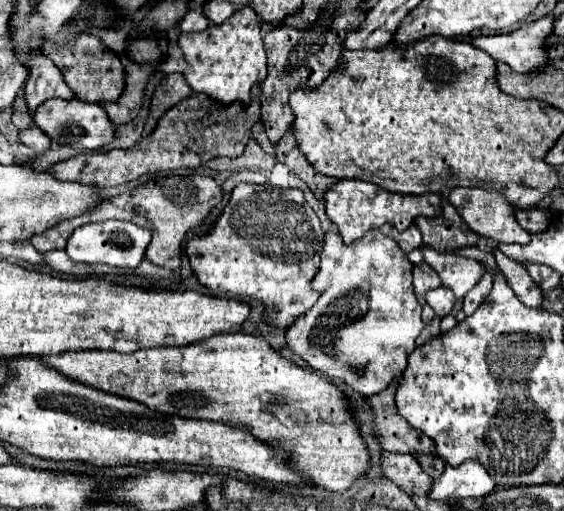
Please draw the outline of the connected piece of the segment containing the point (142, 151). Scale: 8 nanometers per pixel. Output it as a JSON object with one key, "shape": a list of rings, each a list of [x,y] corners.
{"shape":[[[260,86],[252,88],[252,102],[248,106],[244,104],[220,104],[216,100],[212,100],[206,94],[194,94],[186,100],[182,100],[180,104],[176,104],[174,108],[170,108],[160,120],[156,130],[146,136],[144,140],[140,140],[136,146],[128,148],[128,150],[108,150],[108,152],[84,152],[78,154],[70,160],[64,162],[56,162],[54,166],[50,166],[46,172],[52,174],[56,180],[68,180],[68,182],[80,182],[86,186],[96,186],[96,188],[106,188],[106,186],[120,186],[126,184],[130,180],[136,180],[142,174],[148,172],[162,172],[162,170],[176,170],[176,168],[196,168],[212,158],[218,156],[228,156],[228,158],[236,158],[244,152],[246,142],[250,140],[250,132],[252,128],[260,122]]]}

